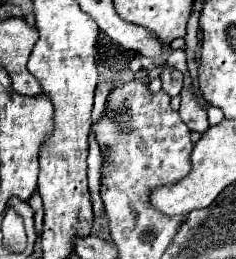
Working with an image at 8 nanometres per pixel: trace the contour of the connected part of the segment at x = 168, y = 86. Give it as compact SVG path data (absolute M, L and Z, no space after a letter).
M165 68L163 74L161 74L161 80L163 80L163 90L169 96L177 96L181 92L181 88L183 88L183 74L179 70Z

